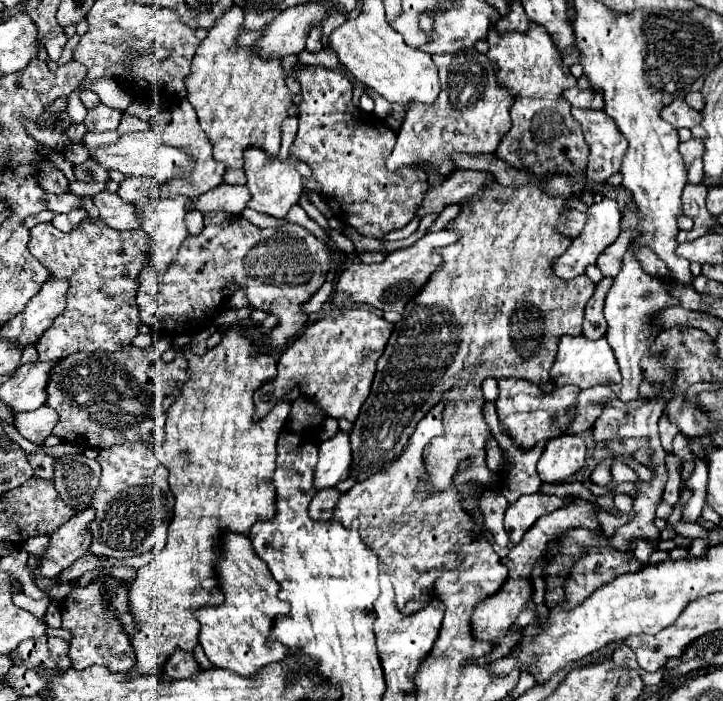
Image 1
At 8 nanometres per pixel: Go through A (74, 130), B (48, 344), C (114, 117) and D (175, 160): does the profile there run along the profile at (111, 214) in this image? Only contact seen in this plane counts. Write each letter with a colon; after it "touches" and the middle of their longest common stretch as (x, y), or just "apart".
A: apart
B: touches (117, 228)
C: apart
D: apart

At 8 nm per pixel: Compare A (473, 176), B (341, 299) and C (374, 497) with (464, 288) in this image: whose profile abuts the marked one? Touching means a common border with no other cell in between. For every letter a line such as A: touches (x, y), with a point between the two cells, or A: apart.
A: touches (477, 191)
B: touches (438, 267)
C: touches (422, 455)

